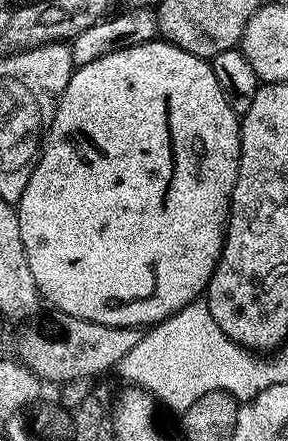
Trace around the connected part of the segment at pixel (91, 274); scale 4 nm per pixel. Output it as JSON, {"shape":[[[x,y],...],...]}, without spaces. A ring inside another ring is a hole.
{"shape":[[[155,38],[140,46],[128,46],[124,50],[116,50],[112,54],[104,54],[104,58],[96,58],[96,62],[88,62],[75,67],[74,73],[70,76],[68,86],[62,91],[62,96],[58,100],[58,109],[54,115],[54,121],[48,126],[48,131],[44,136],[44,143],[40,149],[40,155],[30,170],[28,186],[24,186],[24,194],[16,202],[18,217],[20,218],[20,238],[24,238],[24,254],[28,254],[28,266],[32,270],[32,278],[36,278],[39,297],[46,300],[63,316],[75,316],[88,322],[96,322],[104,326],[153,326],[162,320],[167,320],[169,316],[174,316],[184,306],[188,306],[192,301],[199,299],[210,285],[210,280],[214,277],[214,271],[218,265],[218,260],[222,256],[222,242],[226,239],[226,221],[230,215],[230,199],[232,190],[236,186],[238,177],[238,156],[242,153],[242,134],[240,131],[240,116],[228,106],[224,98],[224,90],[220,90],[220,82],[216,82],[216,74],[211,70],[209,63],[201,56],[193,56],[184,50],[180,50],[174,44],[167,44],[161,38]]]}

